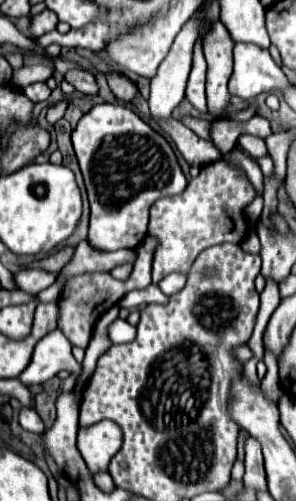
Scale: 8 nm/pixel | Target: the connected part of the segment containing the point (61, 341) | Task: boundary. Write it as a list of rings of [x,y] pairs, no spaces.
[[[54,329],[36,345],[30,365],[18,379],[24,385],[40,385],[62,369],[68,369],[72,375],[78,377],[82,365],[74,359],[72,343],[68,341],[68,337],[60,329]]]

